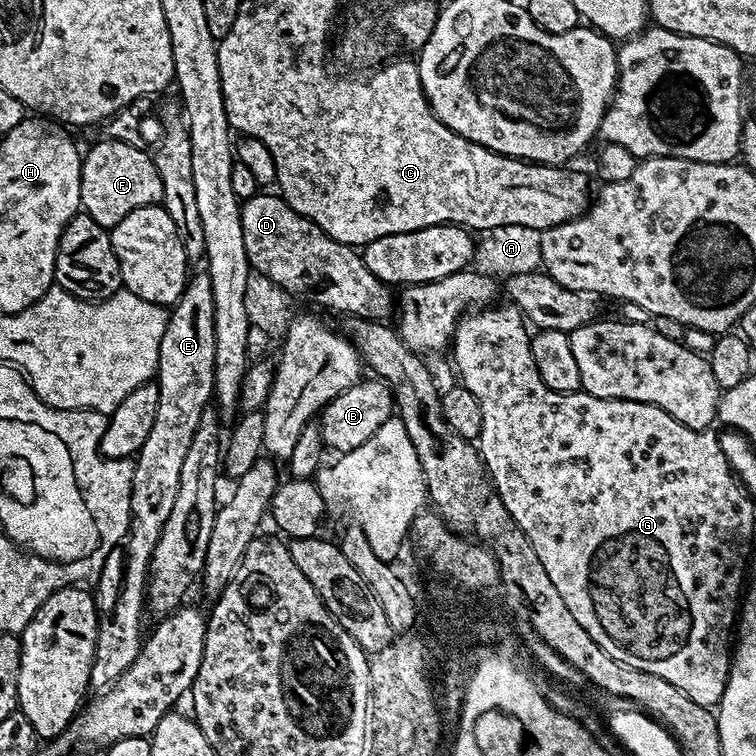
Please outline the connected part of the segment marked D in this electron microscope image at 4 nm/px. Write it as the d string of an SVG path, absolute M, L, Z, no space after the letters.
M257 194L251 196L246 201L243 201L240 206L240 217L242 218L242 238L246 241L246 254L248 255L248 263L253 269L261 272L266 278L272 279L278 287L280 287L288 296L297 298L301 296L304 300L309 300L312 304L321 304L324 308L329 308L332 312L348 312L349 317L362 316L366 320L378 320L381 322L389 319L388 315L393 315L394 312L394 296L391 296L389 285L384 284L378 278L374 278L374 274L370 274L370 270L366 270L366 262L363 255L353 245L343 244L338 242L334 238L330 238L319 228L314 222L310 222L310 218L306 218L302 214L298 214L291 208L290 205L285 202L283 196L279 194L273 194L273 196L263 196L263 194Z

